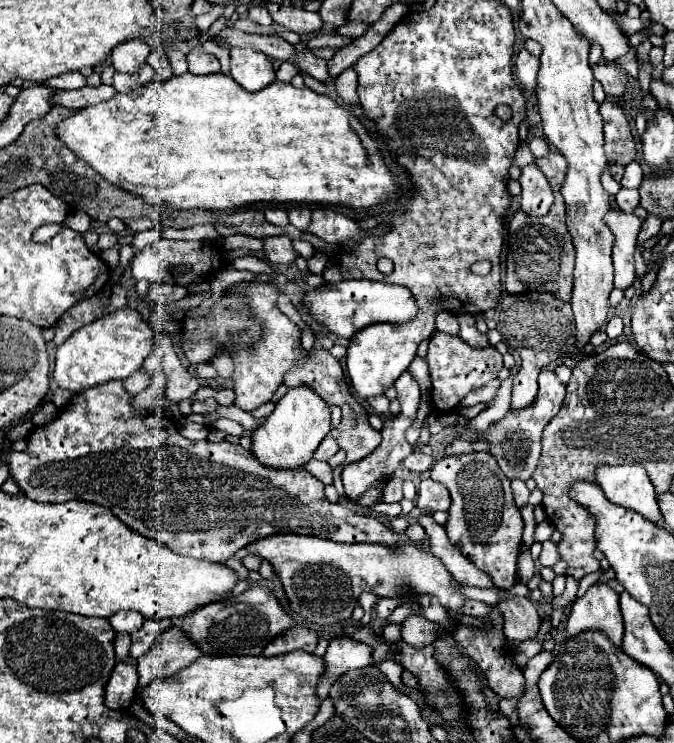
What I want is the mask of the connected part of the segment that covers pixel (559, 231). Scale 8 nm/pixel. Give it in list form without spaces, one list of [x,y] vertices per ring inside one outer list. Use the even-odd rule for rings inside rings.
[[[550,153],[544,159],[536,159],[536,165],[544,171],[554,191],[554,203],[542,217],[514,213],[508,223],[508,255],[506,255],[506,291],[520,295],[528,291],[552,293],[556,299],[568,303],[572,291],[572,269],[574,269],[574,247],[566,231],[564,199],[560,185],[566,175],[566,159],[560,153]]]

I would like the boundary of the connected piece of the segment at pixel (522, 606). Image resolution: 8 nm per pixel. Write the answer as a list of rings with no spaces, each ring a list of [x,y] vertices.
[[[504,595],[498,601],[498,611],[504,617],[504,635],[510,641],[534,639],[540,627],[540,615],[536,605],[528,597]]]

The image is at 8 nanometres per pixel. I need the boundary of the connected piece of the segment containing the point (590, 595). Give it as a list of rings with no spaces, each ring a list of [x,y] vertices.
[[[606,583],[590,585],[586,595],[572,603],[562,641],[584,631],[602,631],[616,647],[622,643],[624,623],[618,607],[618,593]]]

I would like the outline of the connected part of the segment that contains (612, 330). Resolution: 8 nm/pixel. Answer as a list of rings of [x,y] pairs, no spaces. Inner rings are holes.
[[[610,317],[606,323],[606,335],[610,339],[616,339],[622,335],[622,319],[620,317]]]

